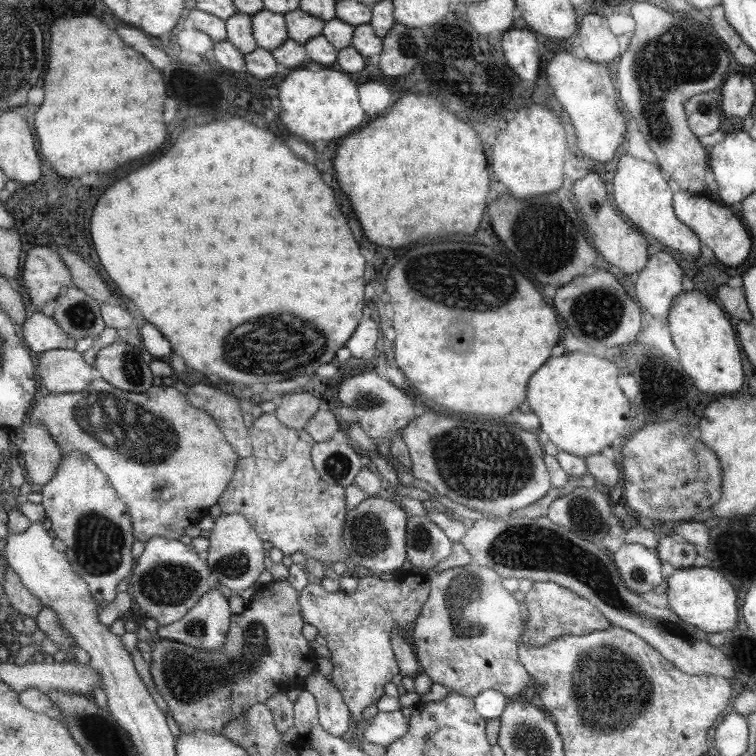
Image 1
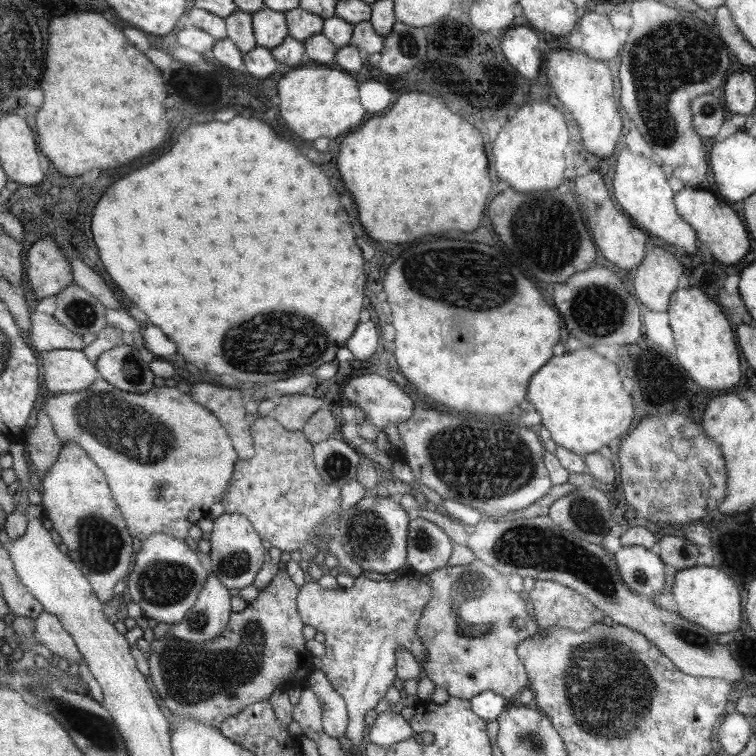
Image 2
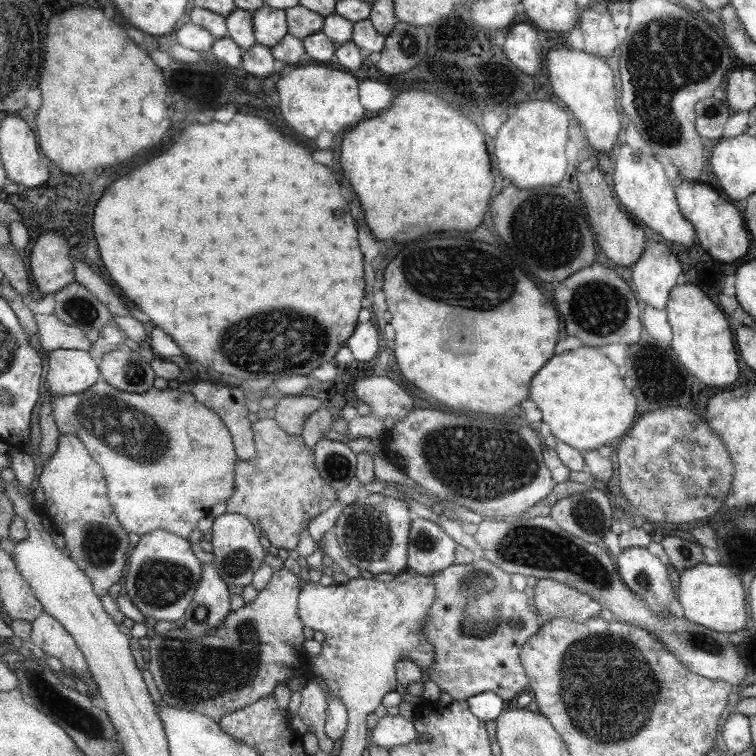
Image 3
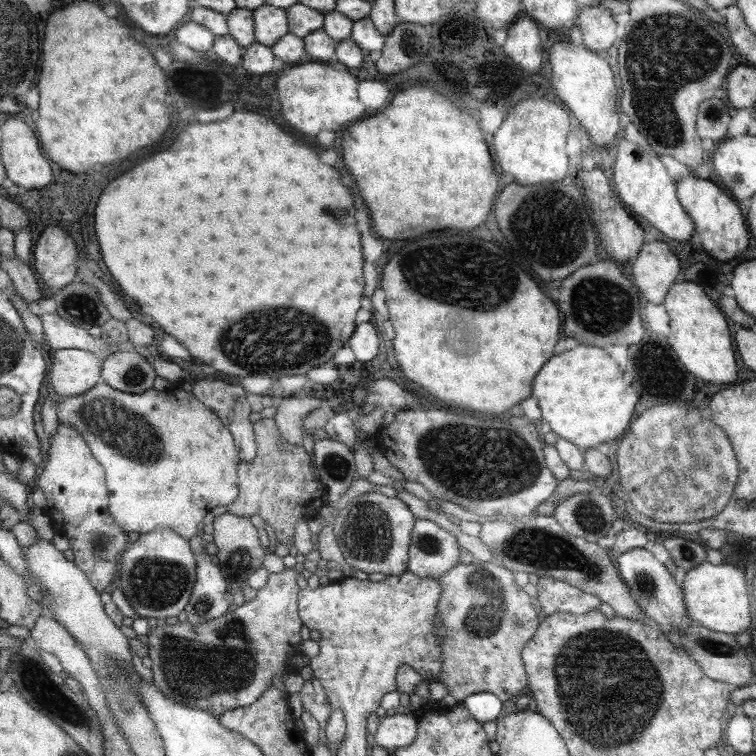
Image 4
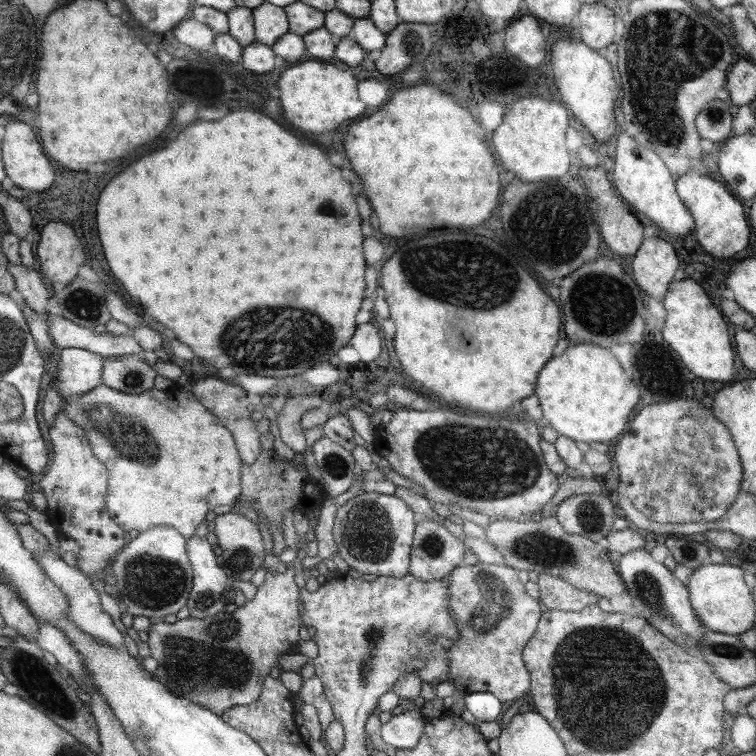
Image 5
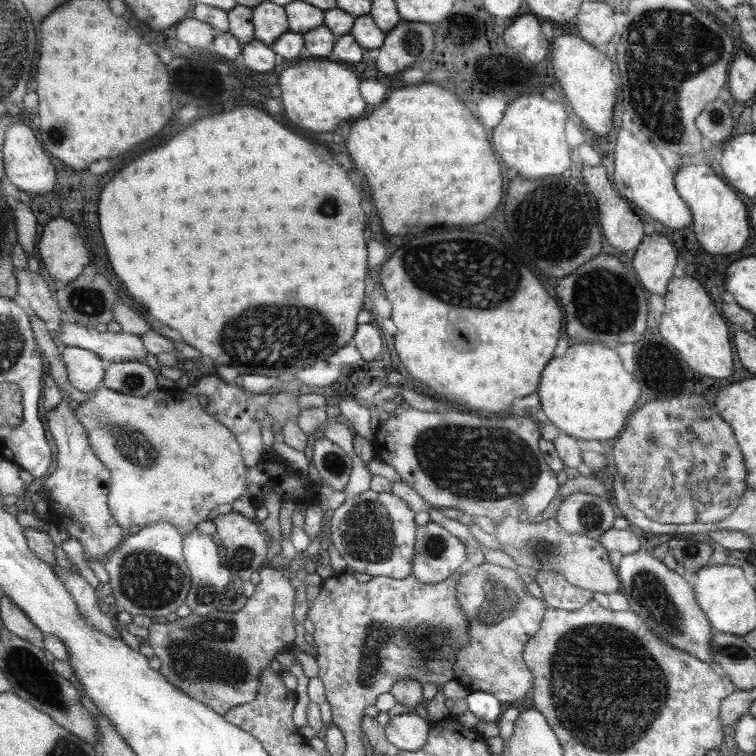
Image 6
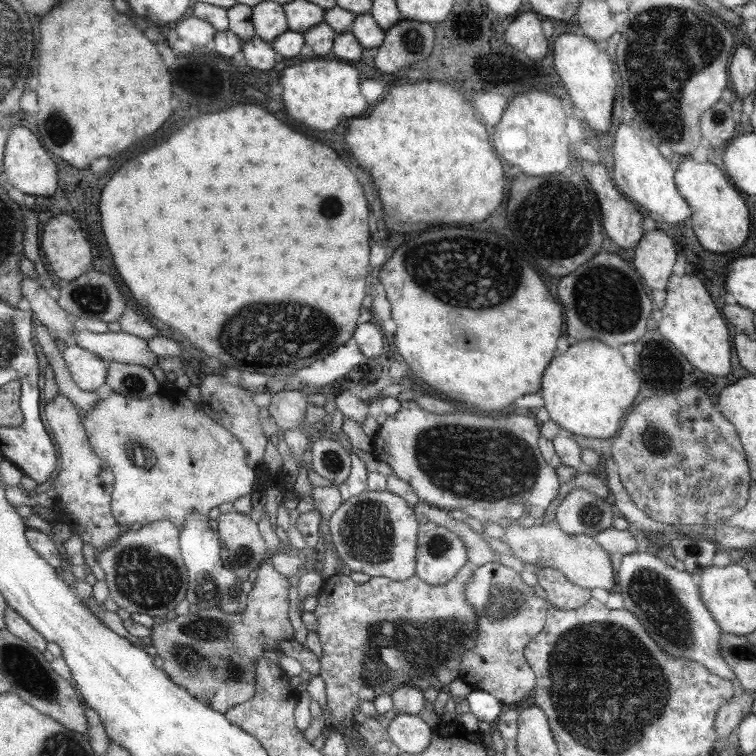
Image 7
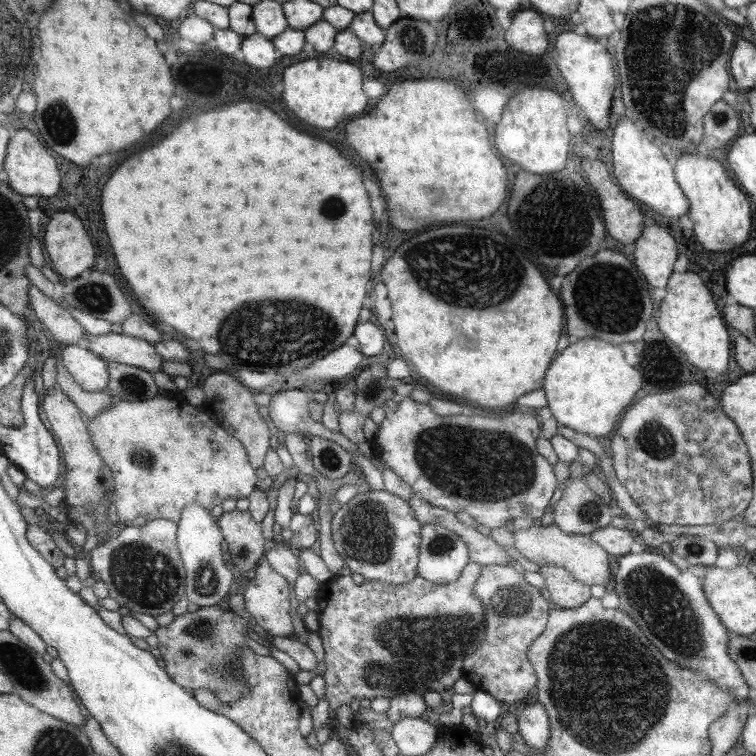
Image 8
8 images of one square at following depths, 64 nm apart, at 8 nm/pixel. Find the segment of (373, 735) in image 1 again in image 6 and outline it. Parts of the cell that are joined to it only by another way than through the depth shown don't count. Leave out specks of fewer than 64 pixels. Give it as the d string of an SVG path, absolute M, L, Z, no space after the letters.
M411 711L401 713L389 720L385 726L388 742L397 746L400 751L416 752L427 746L431 725L418 713Z

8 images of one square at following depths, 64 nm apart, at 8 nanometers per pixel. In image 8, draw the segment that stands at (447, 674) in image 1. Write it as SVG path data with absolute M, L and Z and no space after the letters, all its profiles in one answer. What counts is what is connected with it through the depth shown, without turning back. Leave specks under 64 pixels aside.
M513 565L484 566L475 595L485 606L487 636L479 650L464 660L463 676L478 691L512 704L536 686L536 672L529 661L528 651L534 640L546 630L550 604L538 587L530 586Z

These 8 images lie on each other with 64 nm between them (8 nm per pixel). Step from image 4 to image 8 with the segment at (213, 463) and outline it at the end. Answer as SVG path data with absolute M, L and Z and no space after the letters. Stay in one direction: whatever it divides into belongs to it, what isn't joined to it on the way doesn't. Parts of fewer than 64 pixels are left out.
M156 396L150 401L141 402L128 402L114 398L112 409L108 409L106 413L94 419L94 421L88 421L88 423L90 432L95 440L96 448L98 448L104 461L112 468L114 482L112 492L114 502L112 502L112 504L116 506L120 522L130 522L136 519L137 516L145 516L147 521L156 520L156 518L160 517L175 522L178 525L178 522L180 522L180 515L182 515L188 503L200 503L204 505L204 508L212 509L216 504L221 504L222 501L230 498L230 496L237 498L237 500L239 498L248 498L248 496L252 494L252 490L258 487L257 470L251 465L246 446L237 437L232 436L226 429L223 429L222 426L217 424L210 417L209 412L203 407L192 406L186 401L180 402L180 400L174 398L168 399L160 396Z

